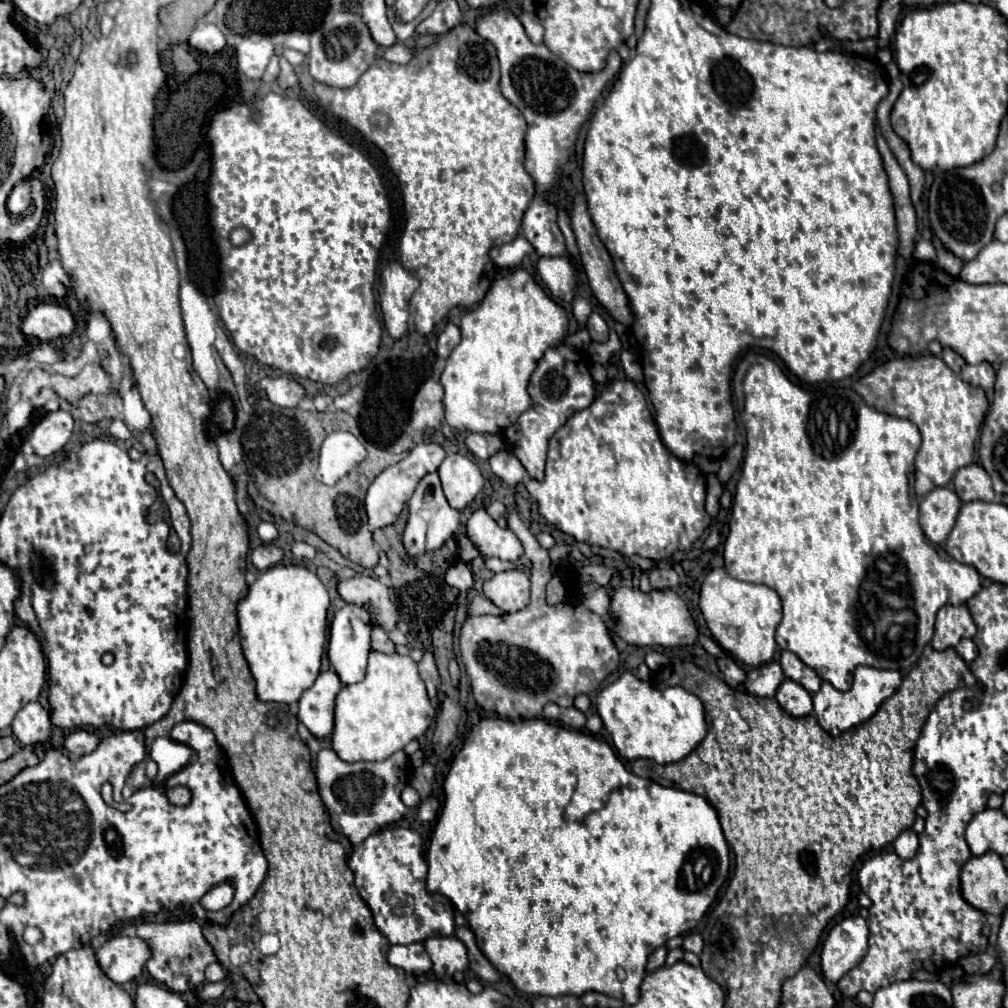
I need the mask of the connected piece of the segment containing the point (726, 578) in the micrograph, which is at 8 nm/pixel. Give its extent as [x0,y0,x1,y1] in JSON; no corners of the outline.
[700,568,782,666]

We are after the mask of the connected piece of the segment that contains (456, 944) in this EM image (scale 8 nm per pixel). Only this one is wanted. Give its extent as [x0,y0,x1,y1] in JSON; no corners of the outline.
[424,936,468,976]

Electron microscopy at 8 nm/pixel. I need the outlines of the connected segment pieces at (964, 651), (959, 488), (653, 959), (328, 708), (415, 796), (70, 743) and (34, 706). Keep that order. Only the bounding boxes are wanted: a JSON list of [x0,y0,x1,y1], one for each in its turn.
[[956,640,976,664],[954,464,996,502],[648,946,668,972],[298,670,342,738],[402,786,420,808],[64,730,98,756],[12,702,52,744]]

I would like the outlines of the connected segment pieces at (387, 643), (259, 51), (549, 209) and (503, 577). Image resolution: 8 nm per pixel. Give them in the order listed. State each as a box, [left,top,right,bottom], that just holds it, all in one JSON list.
[[372,626,396,654],[236,36,274,80],[522,194,568,256],[484,570,530,612]]

